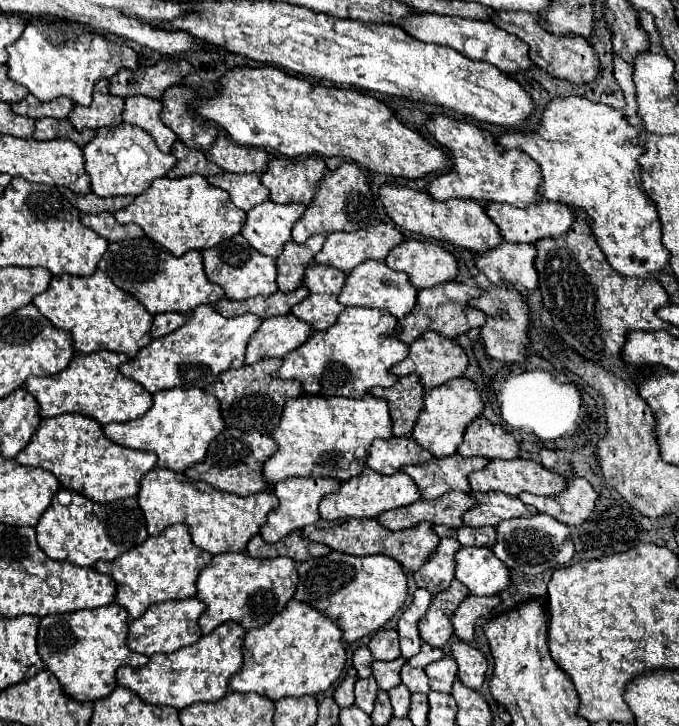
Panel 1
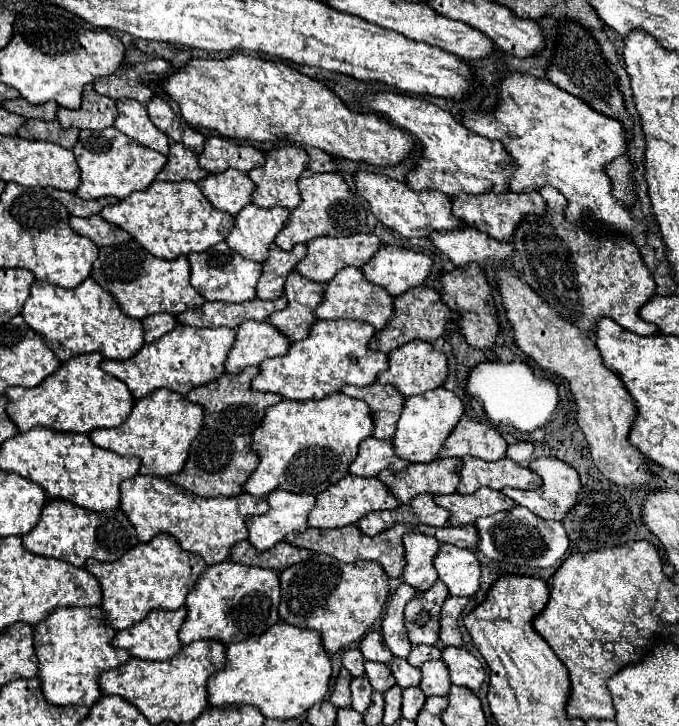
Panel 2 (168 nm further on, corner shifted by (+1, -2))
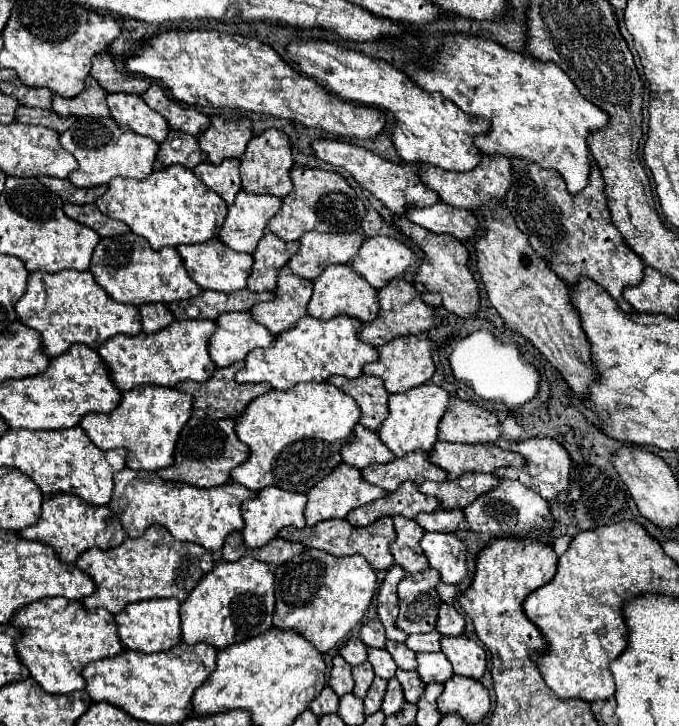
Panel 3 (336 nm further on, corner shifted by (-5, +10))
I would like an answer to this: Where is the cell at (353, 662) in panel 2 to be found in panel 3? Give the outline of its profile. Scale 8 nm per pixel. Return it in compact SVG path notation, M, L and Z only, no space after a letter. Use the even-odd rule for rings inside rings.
M351 636L345 642L345 646L341 646L339 654L345 658L345 662L349 662L351 666L357 666L367 660L367 646L361 642L359 636Z

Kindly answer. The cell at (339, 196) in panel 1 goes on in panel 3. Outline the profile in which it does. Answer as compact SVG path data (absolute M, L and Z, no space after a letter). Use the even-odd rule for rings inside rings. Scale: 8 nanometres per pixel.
M293 168L291 170L293 190L283 198L281 210L267 222L267 228L285 242L299 240L301 234L315 230L315 232L329 232L329 234L343 234L343 232L361 232L361 220L365 216L365 202L359 200L359 194L347 184L341 174L317 170L317 168Z

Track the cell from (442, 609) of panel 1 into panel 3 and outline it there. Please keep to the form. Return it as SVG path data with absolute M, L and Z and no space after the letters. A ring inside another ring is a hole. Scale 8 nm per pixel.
M427 568L419 574L407 574L399 582L399 616L397 628L405 634L425 634L435 630L437 608L441 604L435 586L439 584L439 574Z

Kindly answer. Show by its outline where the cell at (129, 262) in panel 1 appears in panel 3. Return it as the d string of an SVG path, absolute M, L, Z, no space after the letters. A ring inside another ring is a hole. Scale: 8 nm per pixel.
M133 232L117 238L101 238L95 246L93 260L89 266L95 282L117 302L123 304L149 304L149 302L175 302L197 296L201 288L189 280L189 274L183 270L181 256L175 248L153 250L147 240L137 238Z

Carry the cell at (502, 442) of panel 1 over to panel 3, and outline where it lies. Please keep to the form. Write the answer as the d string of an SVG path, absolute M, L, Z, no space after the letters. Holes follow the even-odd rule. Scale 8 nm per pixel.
M461 398L449 400L449 406L439 424L441 442L477 444L477 442L495 442L499 436L501 424L491 412Z

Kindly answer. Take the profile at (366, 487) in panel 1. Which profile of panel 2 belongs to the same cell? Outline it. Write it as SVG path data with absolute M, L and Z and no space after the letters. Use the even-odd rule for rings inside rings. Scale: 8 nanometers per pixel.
M349 474L339 484L333 484L325 492L317 494L315 508L309 514L309 526L315 528L349 526L349 524L357 524L363 516L367 516L373 510L395 510L399 506L401 502L393 496L393 492L383 482L379 482L379 478L361 478Z

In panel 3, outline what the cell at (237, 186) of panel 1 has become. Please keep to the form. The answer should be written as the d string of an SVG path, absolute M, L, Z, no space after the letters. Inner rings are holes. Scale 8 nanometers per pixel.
M229 158L225 162L221 162L219 166L203 162L197 164L193 168L195 176L213 192L217 192L229 206L235 200L235 194L241 190L241 182L239 182L239 160L237 158Z

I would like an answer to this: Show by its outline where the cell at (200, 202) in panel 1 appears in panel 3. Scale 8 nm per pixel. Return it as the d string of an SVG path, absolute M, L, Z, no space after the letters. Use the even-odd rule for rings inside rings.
M181 166L161 168L151 172L145 180L117 176L109 182L107 192L95 202L95 206L107 218L125 222L131 232L145 238L153 250L207 242L217 236L227 216L227 204L215 192L205 188L189 168Z

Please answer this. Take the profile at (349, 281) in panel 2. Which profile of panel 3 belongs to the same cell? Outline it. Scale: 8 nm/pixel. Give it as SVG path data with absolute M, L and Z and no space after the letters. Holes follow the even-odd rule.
M327 266L313 282L313 296L309 300L307 314L319 320L351 316L367 324L369 320L373 320L373 316L377 316L377 290L369 288L369 284L365 284L365 280L361 280L361 276L357 276L349 266Z

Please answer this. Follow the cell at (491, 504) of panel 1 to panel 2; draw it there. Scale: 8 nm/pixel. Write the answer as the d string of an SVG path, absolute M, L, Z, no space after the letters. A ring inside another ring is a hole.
M487 486L479 488L475 494L469 494L469 496L463 496L457 492L447 496L435 496L435 502L451 512L449 522L453 526L475 524L475 520L481 516L493 516L497 512L507 512L515 508L515 502L511 498Z

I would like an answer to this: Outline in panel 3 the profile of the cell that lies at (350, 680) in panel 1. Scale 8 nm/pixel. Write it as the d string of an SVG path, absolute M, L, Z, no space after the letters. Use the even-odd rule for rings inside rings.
M335 656L333 658L333 670L329 676L329 686L339 694L349 694L353 690L353 676L351 676L351 666L341 658Z

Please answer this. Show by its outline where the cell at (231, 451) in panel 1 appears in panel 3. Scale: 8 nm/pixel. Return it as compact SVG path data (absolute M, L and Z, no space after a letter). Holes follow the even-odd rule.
M189 418L189 422L183 426L179 434L177 448L173 454L173 466L163 468L157 474L163 480L183 482L197 488L213 488L229 482L229 472L249 458L249 448L237 438L233 426L235 420L231 418L223 418L223 420Z

